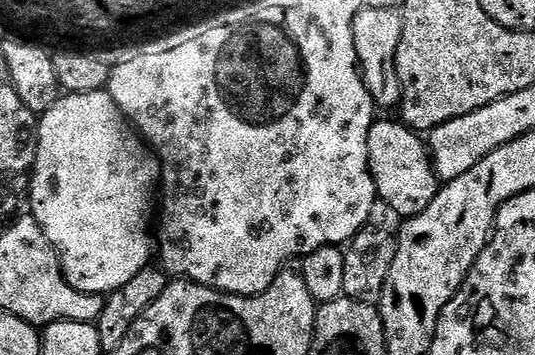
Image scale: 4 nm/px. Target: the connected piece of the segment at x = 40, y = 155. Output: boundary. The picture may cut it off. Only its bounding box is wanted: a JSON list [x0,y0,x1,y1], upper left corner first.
[29,91,161,295]

